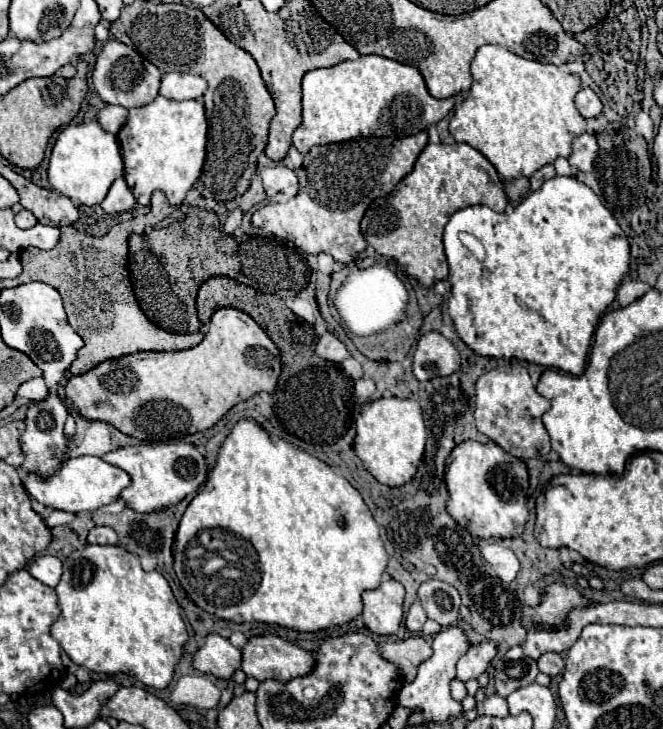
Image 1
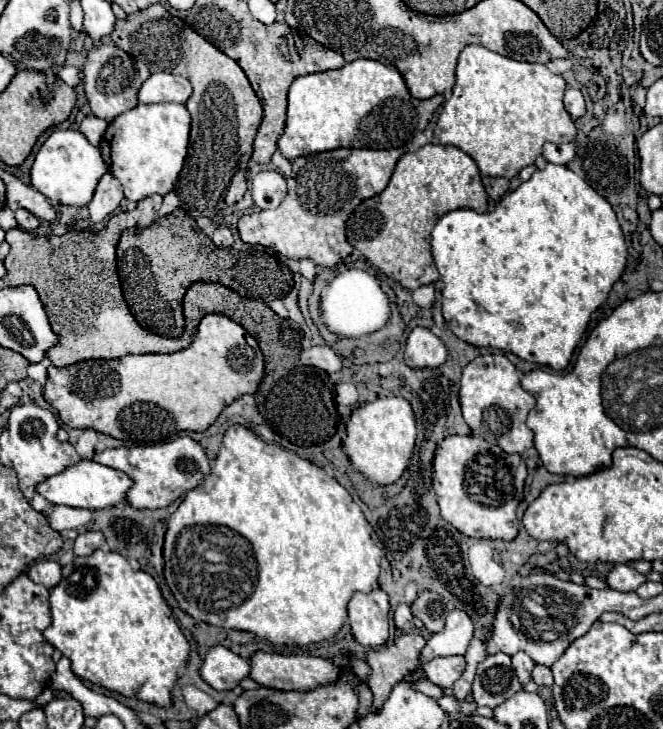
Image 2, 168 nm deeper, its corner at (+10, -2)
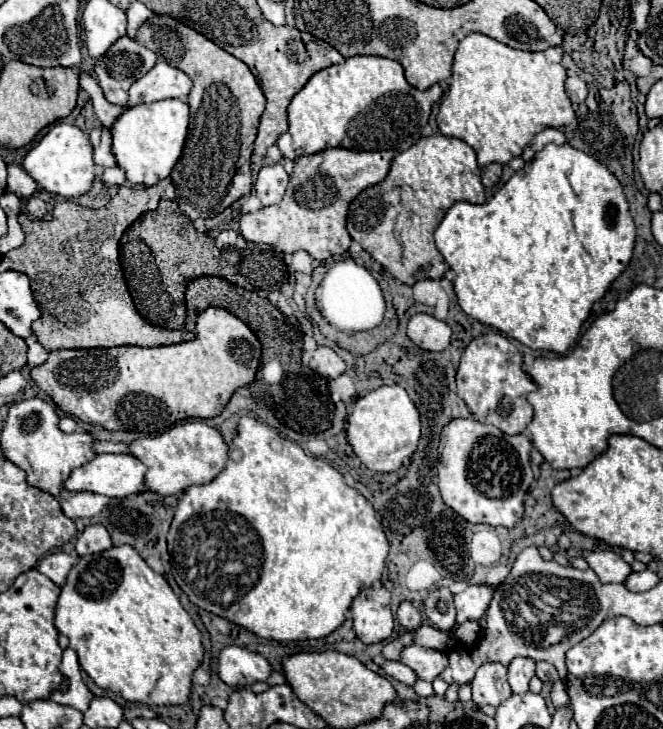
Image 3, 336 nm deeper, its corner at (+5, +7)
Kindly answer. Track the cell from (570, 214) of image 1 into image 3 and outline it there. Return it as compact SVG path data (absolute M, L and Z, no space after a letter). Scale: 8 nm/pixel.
M548 143L508 179L490 203L454 203L434 233L438 251L456 273L454 291L464 313L530 349L554 353L566 353L576 343L592 305L626 269L635 238L636 227L616 175L568 143Z

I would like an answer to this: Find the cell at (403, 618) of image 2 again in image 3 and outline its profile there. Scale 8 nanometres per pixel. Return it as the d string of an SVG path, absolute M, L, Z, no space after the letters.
M408 601L400 603L396 617L398 617L400 625L402 625L402 627L406 627L408 631L414 631L414 629L418 629L418 627L422 625L422 617L420 617L418 609L414 609L414 605L412 605L412 603L408 603Z

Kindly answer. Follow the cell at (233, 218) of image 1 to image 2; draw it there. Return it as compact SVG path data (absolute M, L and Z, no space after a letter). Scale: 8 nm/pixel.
M221 224L221 226L213 232L211 240L213 240L217 246L223 246L223 248L233 246L233 234L231 234L231 230L229 230L225 224Z

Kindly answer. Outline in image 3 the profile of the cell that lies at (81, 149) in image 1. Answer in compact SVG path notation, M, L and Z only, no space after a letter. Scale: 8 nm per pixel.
M56 123L42 137L42 141L24 155L22 167L38 183L40 189L66 199L80 197L92 189L92 181L94 181L94 159L92 159L90 139L76 125Z

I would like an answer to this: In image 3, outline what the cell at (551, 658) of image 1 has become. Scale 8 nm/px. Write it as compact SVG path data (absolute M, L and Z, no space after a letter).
M546 661L536 663L536 675L538 675L540 681L544 681L544 683L554 683L554 681L558 681L558 671L554 669L554 665L550 665L550 663L546 663Z

